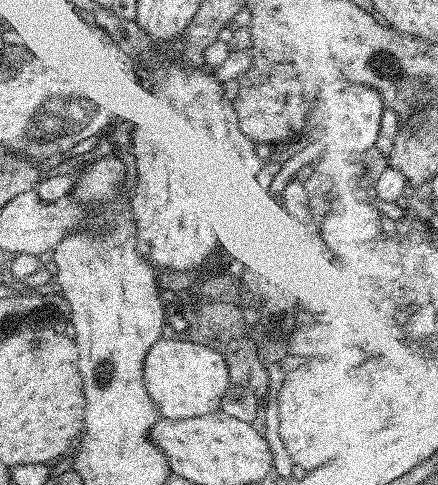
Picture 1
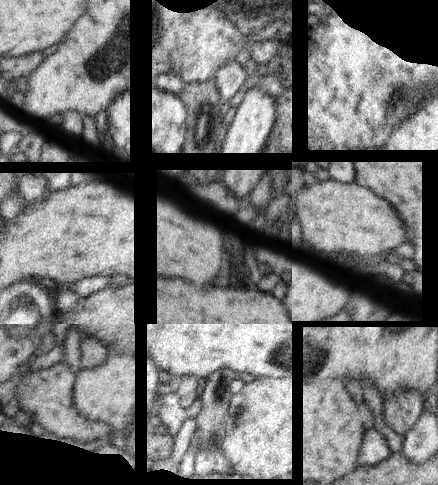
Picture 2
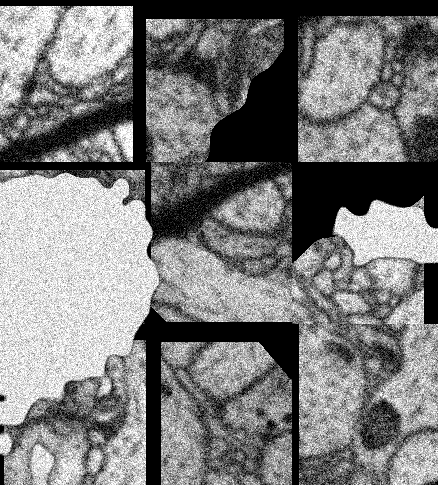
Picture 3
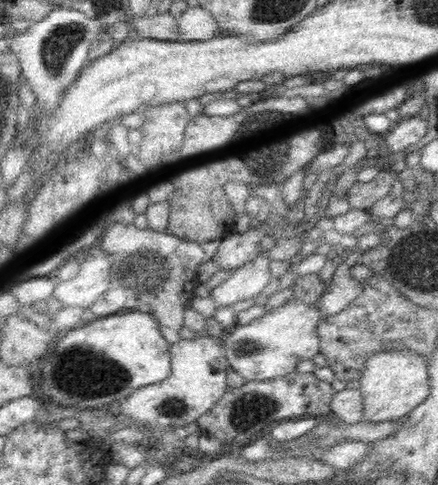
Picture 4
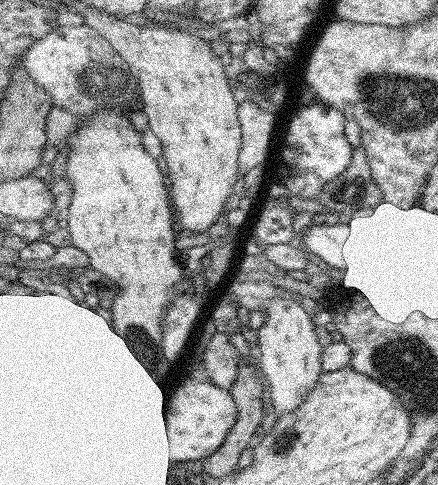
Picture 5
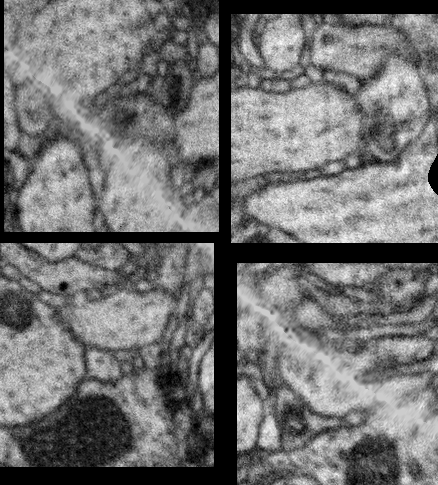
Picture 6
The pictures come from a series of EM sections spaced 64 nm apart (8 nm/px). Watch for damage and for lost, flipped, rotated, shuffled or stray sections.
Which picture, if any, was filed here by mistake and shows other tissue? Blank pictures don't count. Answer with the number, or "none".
4

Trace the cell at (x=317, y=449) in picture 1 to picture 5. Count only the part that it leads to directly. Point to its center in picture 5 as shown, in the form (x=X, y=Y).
(x=292, y=356)

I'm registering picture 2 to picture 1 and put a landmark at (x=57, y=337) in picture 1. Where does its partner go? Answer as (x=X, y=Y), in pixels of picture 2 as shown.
(x=242, y=391)

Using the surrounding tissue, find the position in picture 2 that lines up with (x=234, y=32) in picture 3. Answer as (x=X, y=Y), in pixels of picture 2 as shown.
(x=250, y=26)

